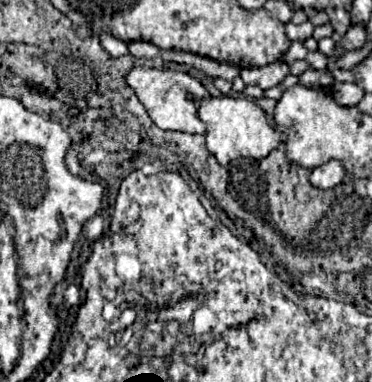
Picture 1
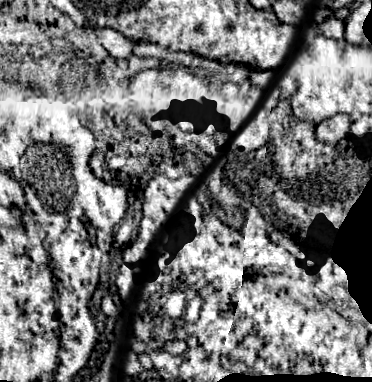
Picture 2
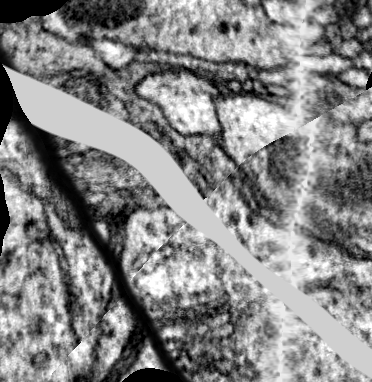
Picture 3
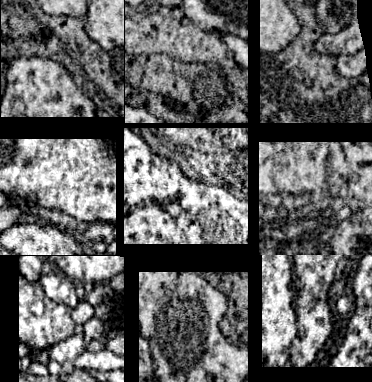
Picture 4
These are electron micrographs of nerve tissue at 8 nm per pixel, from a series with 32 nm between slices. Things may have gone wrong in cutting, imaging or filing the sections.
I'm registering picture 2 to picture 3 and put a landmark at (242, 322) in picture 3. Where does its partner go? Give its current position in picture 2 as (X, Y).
(196, 305)

